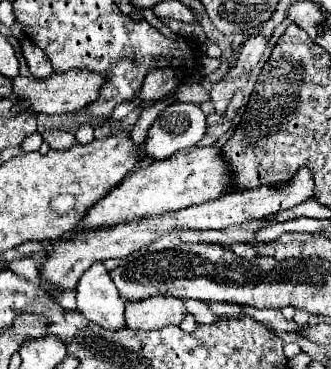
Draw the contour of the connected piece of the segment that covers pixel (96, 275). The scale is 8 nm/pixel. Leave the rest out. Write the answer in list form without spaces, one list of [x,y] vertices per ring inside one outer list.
[[[96,261],[80,277],[76,287],[76,301],[78,311],[96,325],[108,331],[118,331],[126,327],[124,301],[110,281],[110,275],[102,261]]]

